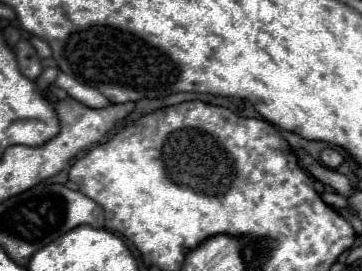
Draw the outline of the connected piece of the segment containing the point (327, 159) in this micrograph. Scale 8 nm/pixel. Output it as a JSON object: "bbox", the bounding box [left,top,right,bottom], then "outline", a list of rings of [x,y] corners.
{"bbox":[321,147,343,169],"outline":[[[327,147],[327,149],[321,151],[321,163],[323,163],[325,167],[329,167],[329,169],[337,169],[337,167],[343,163],[343,157],[341,157],[339,151]]]}

